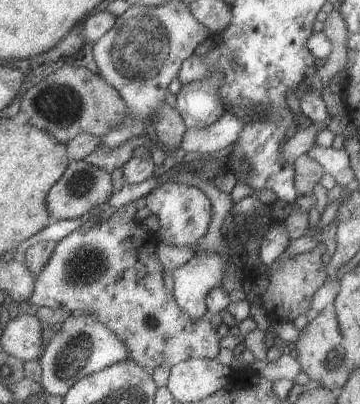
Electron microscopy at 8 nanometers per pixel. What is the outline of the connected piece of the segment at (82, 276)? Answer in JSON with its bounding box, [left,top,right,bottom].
[29,202,221,371]

